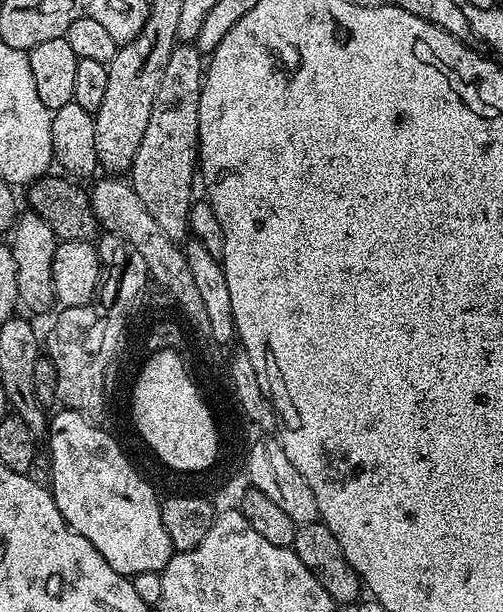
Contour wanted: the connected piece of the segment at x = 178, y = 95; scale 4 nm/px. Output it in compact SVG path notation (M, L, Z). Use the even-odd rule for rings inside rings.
M175 45L172 56L168 56L168 68L164 68L164 80L156 91L156 101L152 103L152 116L148 116L148 129L140 148L136 148L134 162L128 171L128 181L134 187L136 196L144 200L144 208L152 212L156 224L172 241L182 244L190 234L190 208L195 201L196 167L198 166L198 113L200 112L200 92L204 77L204 56L197 45Z

